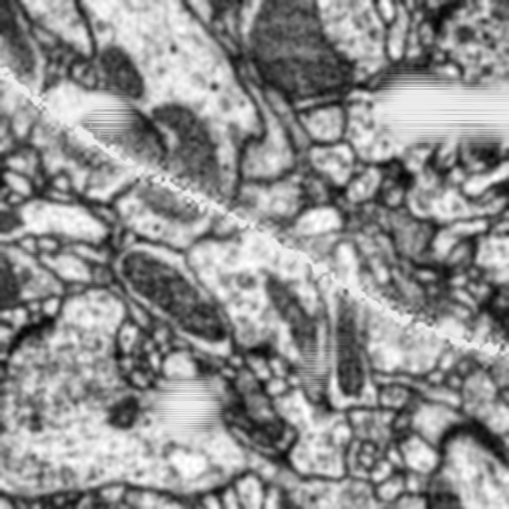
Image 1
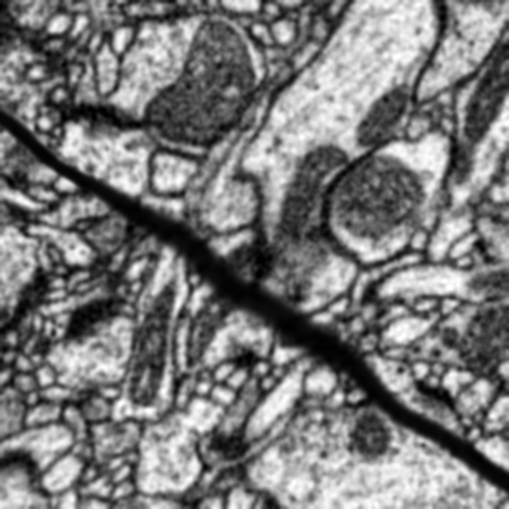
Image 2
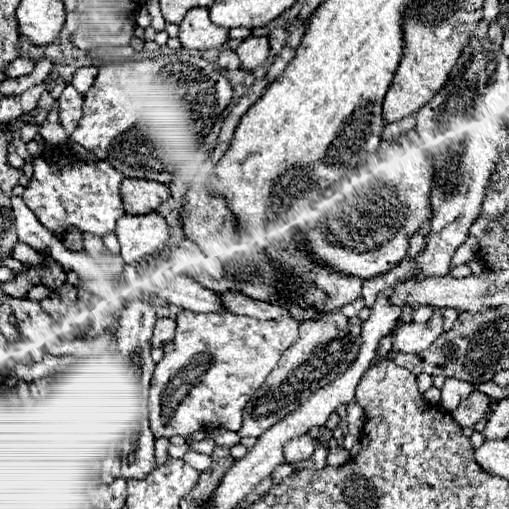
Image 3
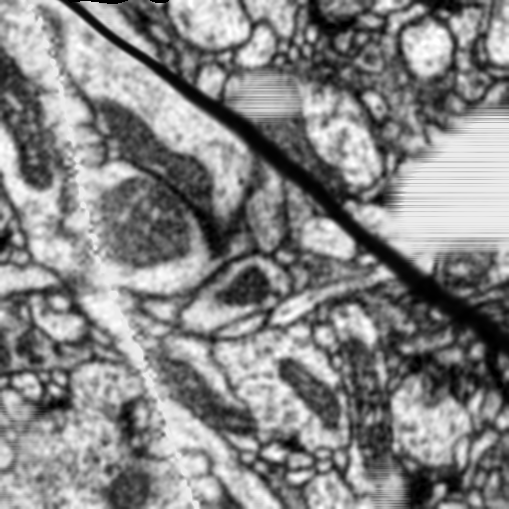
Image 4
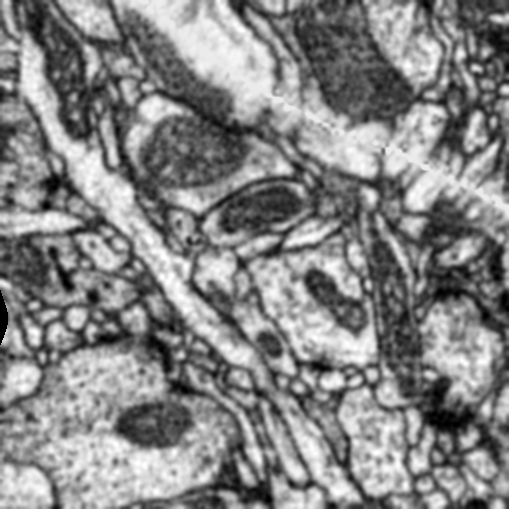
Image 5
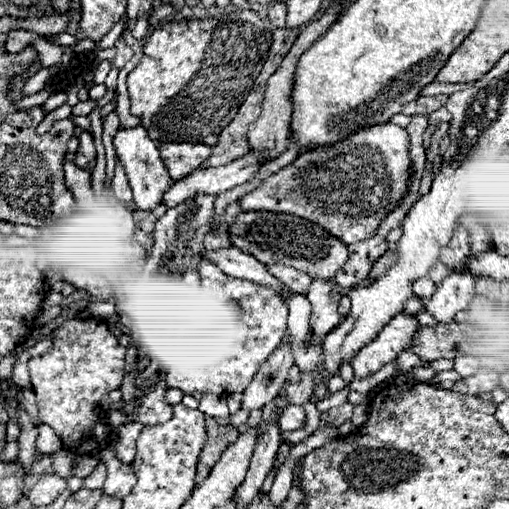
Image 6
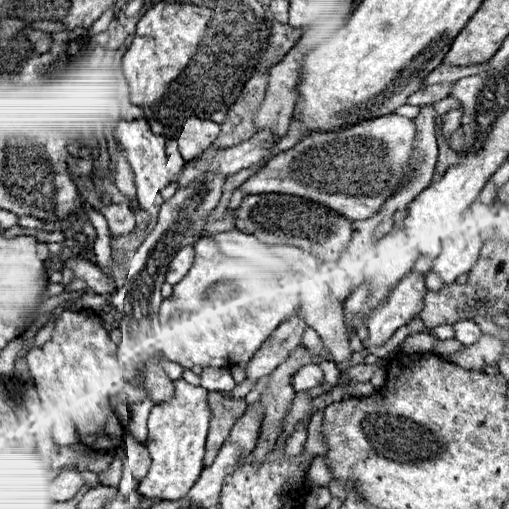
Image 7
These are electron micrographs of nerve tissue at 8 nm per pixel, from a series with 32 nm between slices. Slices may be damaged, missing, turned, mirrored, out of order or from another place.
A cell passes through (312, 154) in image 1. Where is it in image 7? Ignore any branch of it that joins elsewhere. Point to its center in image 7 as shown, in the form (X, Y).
(231, 161)

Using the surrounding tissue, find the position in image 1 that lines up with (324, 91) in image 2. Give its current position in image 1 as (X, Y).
(178, 42)

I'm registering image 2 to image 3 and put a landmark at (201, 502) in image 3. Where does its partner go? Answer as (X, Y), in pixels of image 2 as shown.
(222, 442)

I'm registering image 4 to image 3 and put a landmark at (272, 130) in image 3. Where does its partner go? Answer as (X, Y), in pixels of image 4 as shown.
(211, 127)

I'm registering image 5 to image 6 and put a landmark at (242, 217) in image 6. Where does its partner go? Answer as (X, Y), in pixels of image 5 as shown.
(299, 187)

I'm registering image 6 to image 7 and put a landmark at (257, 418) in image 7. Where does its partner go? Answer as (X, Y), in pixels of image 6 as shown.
(247, 452)

